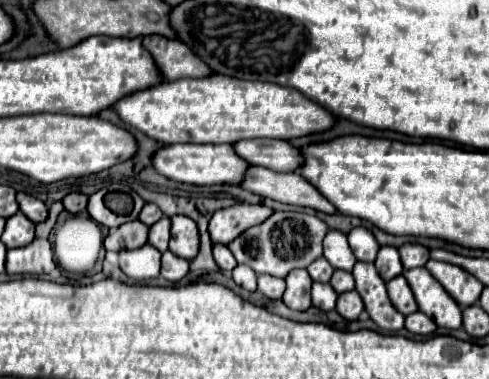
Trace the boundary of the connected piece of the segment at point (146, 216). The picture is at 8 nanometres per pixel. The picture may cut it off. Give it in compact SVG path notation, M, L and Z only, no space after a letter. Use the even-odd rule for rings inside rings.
M146 203L144 205L144 209L140 211L140 221L144 223L144 225L148 225L148 227L152 227L156 221L160 221L164 217L164 213L160 213L160 209L156 207L156 205L152 205L152 203Z

